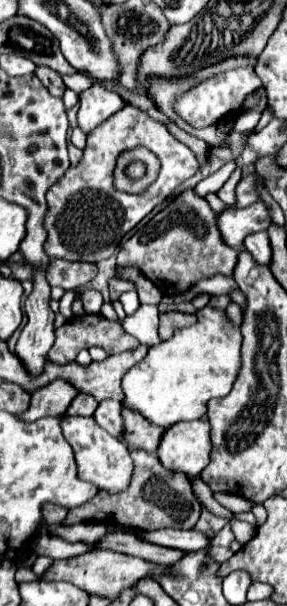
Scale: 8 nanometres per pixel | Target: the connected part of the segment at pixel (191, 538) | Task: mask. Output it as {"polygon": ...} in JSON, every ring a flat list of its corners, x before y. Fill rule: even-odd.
{"polygon":[[163,528,163,530,155,530,155,532,145,532,145,534,139,534,139,536,153,542,153,544,167,546,167,548,177,548,177,550,183,550,183,552,203,550,211,542,209,536,205,532,199,532,199,530]]}

